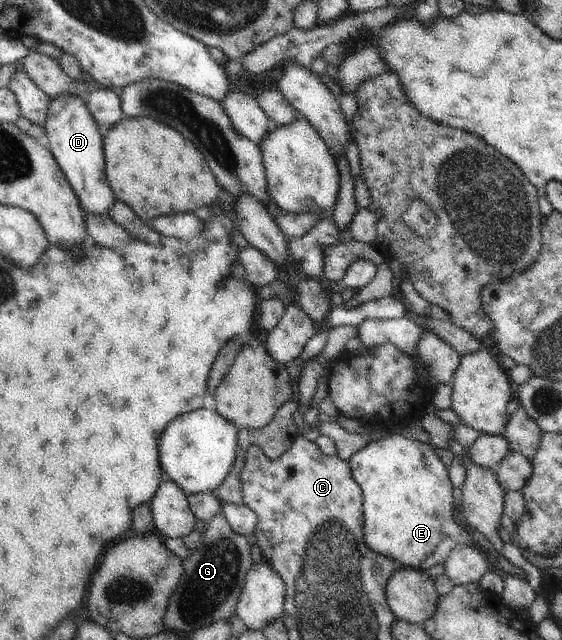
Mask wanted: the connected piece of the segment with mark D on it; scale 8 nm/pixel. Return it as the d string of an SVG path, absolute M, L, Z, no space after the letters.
M64 93L51 99L45 120L45 134L50 142L50 152L72 185L86 213L106 213L114 205L116 196L111 189L105 171L103 137L99 124L88 110L86 96Z

